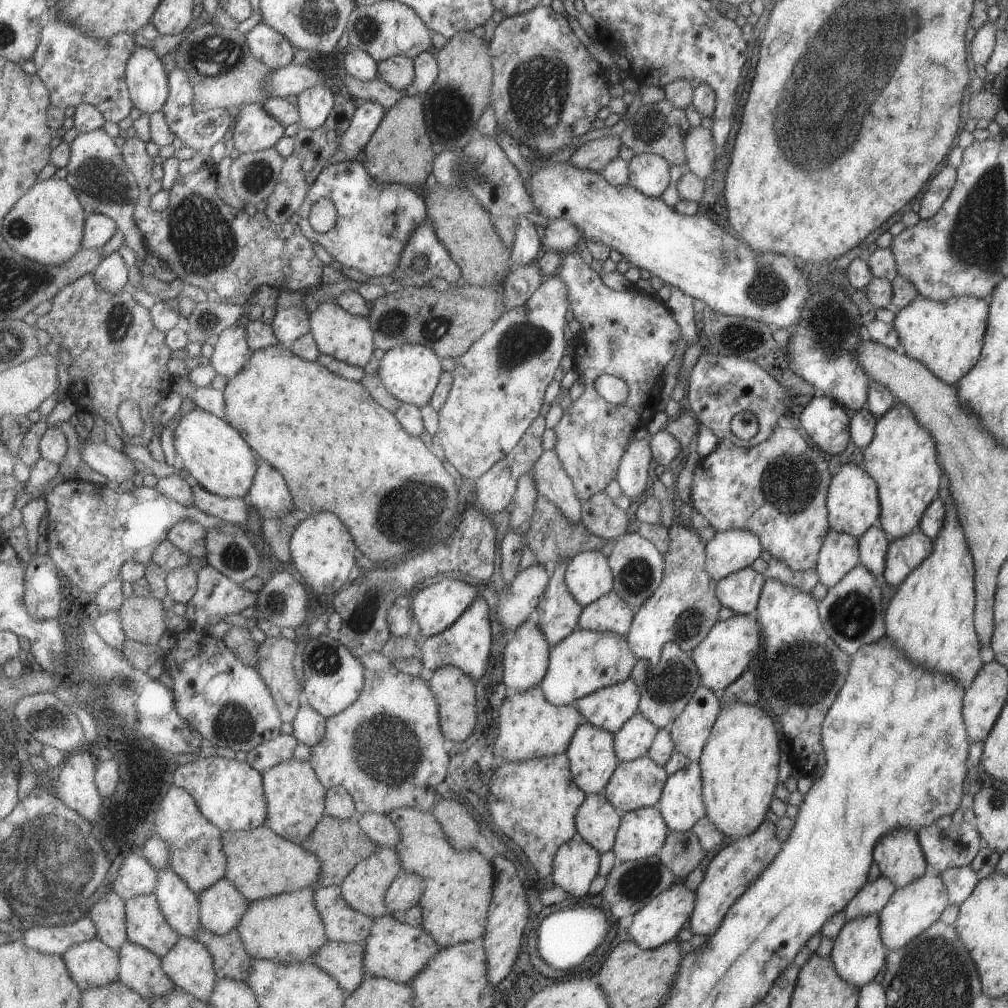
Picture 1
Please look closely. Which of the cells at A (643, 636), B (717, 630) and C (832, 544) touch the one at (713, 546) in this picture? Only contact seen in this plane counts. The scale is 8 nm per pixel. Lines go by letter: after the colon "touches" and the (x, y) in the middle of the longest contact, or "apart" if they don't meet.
A: touches (704, 566)
B: apart
C: apart

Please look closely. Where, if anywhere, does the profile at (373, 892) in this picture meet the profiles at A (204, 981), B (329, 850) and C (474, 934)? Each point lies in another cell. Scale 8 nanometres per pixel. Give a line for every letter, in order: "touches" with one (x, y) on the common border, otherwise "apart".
A: apart
B: touches (357, 864)
C: touches (400, 858)

